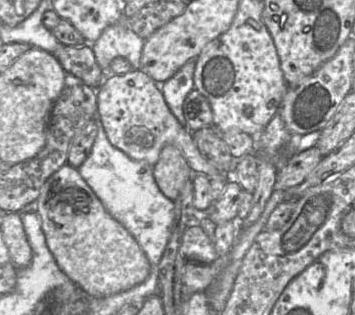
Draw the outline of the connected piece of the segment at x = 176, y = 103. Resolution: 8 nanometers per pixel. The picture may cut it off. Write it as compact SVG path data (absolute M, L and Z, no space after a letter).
M196 59L185 63L169 80L159 84L164 100L179 123L187 128L183 114L183 103L187 95L194 89L194 71Z

